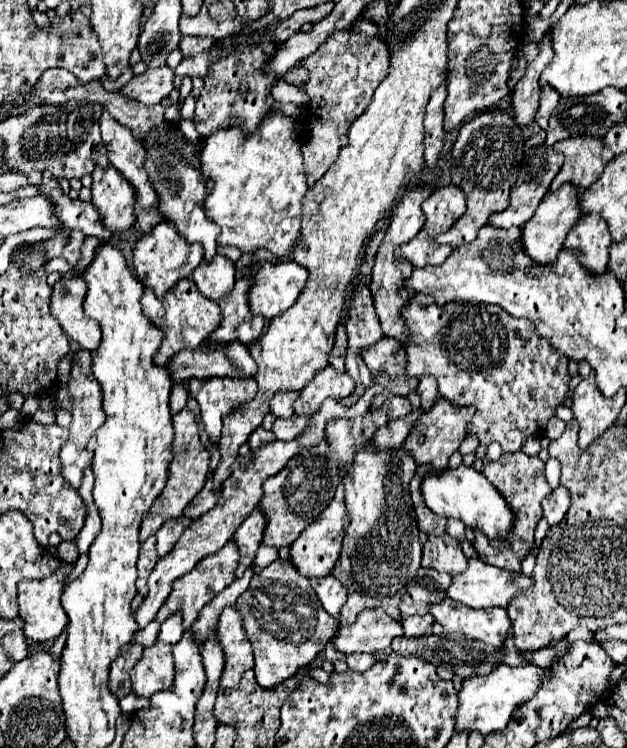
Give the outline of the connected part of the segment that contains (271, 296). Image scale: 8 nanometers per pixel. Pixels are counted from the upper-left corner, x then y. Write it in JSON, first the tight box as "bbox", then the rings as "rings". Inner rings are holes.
{"bbox":[249,261,307,319],"rings":[[[259,261],[255,271],[251,267],[251,279],[249,309],[253,315],[271,319],[287,311],[299,297],[307,281],[307,271],[293,261]]]}

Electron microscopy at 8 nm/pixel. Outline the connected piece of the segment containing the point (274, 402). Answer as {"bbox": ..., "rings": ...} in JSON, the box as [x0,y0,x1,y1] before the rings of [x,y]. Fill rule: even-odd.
{"bbox":[271,391,299,419],"rings":[[[287,391],[287,393],[277,393],[273,399],[271,399],[271,413],[275,417],[283,417],[283,419],[289,419],[293,415],[293,403],[295,399],[299,397],[297,391]]]}

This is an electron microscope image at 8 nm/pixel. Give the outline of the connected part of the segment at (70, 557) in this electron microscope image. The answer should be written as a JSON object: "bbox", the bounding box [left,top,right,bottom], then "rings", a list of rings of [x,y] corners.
{"bbox":[57,541,79,563],"rings":[[[63,541],[63,543],[57,547],[57,553],[59,553],[59,559],[65,561],[65,563],[75,563],[77,557],[79,557],[79,551],[77,551],[75,541]]]}

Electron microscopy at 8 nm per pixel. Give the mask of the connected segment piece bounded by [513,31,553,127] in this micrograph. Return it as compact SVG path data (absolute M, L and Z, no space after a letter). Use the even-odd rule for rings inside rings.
M547 31L539 41L539 55L535 57L535 61L527 63L527 73L519 79L513 91L513 111L515 111L515 123L519 127L533 123L533 115L535 109L539 107L539 93L541 93L539 75L551 61L551 57L553 57L551 31Z

